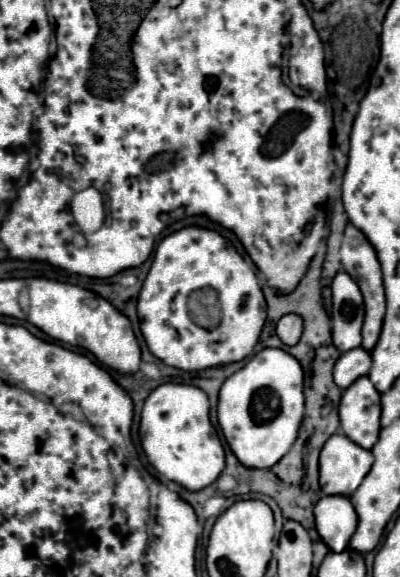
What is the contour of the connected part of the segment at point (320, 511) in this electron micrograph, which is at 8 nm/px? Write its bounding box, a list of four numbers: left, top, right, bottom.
[315,496,357,552]

